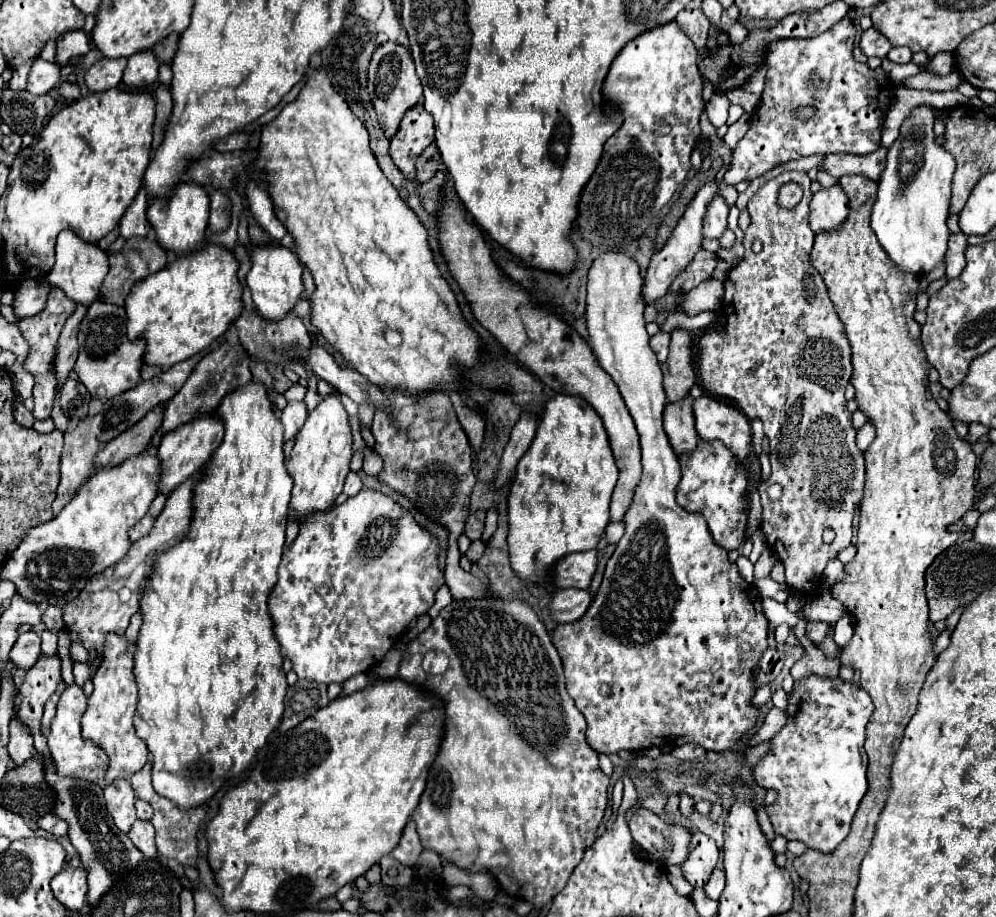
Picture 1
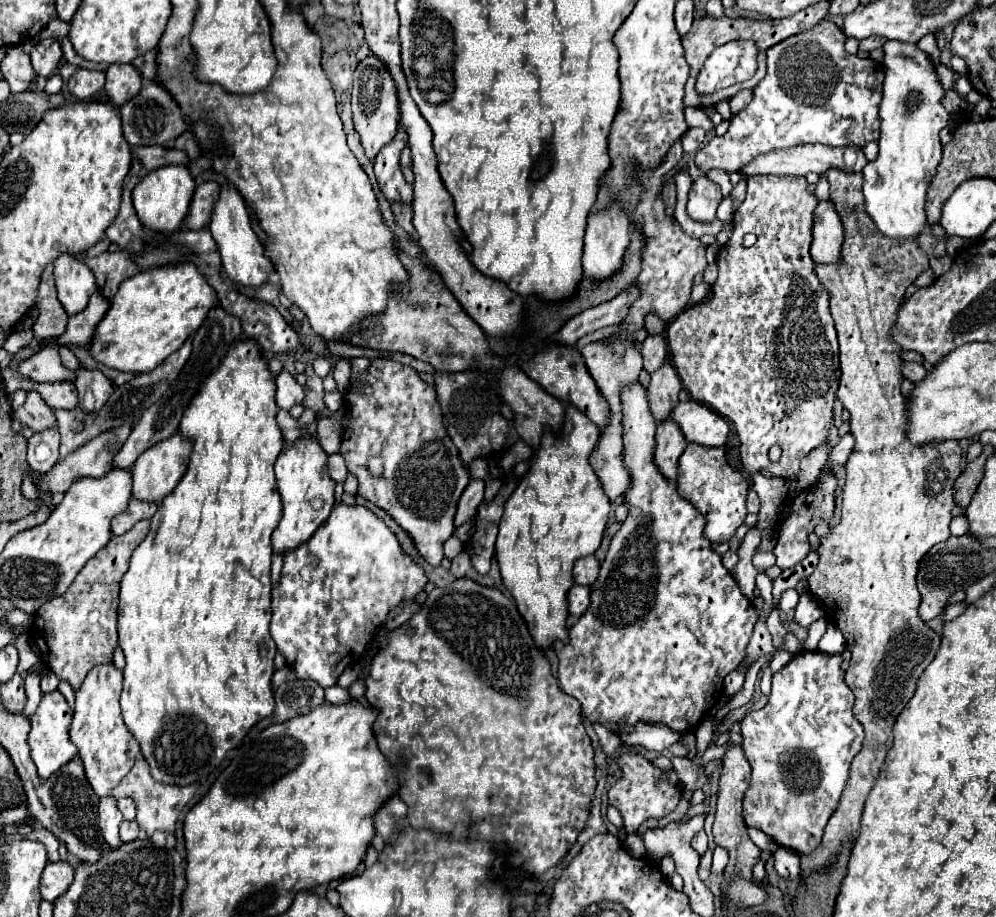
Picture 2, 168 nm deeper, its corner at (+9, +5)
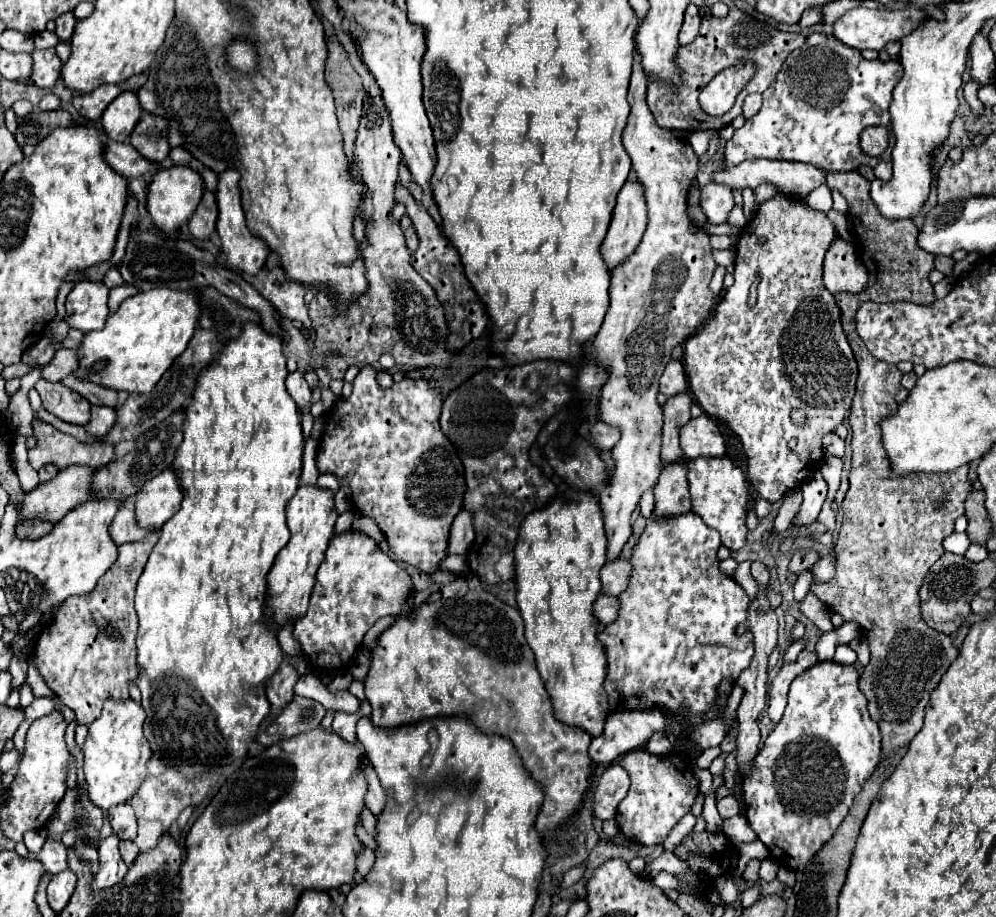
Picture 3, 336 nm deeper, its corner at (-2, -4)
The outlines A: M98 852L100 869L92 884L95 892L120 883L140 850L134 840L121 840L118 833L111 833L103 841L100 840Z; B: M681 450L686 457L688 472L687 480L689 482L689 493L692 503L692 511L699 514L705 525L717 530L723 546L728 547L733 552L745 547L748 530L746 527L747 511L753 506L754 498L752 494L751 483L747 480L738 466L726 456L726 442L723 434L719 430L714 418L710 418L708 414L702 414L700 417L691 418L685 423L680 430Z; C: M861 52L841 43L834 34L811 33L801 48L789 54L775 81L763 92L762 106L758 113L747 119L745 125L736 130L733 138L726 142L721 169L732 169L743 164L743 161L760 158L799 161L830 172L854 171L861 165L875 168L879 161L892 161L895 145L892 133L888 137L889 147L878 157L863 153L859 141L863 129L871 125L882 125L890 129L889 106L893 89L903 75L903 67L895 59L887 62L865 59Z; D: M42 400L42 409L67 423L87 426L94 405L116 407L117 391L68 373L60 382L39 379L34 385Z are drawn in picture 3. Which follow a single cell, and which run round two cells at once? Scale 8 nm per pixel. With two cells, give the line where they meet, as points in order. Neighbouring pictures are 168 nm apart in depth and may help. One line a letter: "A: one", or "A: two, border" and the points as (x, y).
A: two, border (122, 840), (118, 847), (122, 860), (127, 867)
B: two, border (725, 456), (696, 456), (688, 460)
C: one
D: two, border (60, 383), (74, 389), (92, 403)

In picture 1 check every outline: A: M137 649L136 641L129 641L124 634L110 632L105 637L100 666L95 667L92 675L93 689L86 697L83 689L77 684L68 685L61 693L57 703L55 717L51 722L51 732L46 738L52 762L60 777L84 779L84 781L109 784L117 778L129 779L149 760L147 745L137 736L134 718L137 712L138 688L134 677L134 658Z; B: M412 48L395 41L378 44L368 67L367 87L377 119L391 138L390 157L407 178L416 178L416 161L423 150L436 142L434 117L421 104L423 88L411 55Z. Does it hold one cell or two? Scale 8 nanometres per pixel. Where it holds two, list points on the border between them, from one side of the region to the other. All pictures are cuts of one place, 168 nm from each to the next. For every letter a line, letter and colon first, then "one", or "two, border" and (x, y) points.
A: two, border (87, 697), (86, 709), (80, 720), (81, 733), (92, 740), (108, 757), (103, 780)
B: two, border (420, 103), (414, 104), (402, 116), (391, 138)

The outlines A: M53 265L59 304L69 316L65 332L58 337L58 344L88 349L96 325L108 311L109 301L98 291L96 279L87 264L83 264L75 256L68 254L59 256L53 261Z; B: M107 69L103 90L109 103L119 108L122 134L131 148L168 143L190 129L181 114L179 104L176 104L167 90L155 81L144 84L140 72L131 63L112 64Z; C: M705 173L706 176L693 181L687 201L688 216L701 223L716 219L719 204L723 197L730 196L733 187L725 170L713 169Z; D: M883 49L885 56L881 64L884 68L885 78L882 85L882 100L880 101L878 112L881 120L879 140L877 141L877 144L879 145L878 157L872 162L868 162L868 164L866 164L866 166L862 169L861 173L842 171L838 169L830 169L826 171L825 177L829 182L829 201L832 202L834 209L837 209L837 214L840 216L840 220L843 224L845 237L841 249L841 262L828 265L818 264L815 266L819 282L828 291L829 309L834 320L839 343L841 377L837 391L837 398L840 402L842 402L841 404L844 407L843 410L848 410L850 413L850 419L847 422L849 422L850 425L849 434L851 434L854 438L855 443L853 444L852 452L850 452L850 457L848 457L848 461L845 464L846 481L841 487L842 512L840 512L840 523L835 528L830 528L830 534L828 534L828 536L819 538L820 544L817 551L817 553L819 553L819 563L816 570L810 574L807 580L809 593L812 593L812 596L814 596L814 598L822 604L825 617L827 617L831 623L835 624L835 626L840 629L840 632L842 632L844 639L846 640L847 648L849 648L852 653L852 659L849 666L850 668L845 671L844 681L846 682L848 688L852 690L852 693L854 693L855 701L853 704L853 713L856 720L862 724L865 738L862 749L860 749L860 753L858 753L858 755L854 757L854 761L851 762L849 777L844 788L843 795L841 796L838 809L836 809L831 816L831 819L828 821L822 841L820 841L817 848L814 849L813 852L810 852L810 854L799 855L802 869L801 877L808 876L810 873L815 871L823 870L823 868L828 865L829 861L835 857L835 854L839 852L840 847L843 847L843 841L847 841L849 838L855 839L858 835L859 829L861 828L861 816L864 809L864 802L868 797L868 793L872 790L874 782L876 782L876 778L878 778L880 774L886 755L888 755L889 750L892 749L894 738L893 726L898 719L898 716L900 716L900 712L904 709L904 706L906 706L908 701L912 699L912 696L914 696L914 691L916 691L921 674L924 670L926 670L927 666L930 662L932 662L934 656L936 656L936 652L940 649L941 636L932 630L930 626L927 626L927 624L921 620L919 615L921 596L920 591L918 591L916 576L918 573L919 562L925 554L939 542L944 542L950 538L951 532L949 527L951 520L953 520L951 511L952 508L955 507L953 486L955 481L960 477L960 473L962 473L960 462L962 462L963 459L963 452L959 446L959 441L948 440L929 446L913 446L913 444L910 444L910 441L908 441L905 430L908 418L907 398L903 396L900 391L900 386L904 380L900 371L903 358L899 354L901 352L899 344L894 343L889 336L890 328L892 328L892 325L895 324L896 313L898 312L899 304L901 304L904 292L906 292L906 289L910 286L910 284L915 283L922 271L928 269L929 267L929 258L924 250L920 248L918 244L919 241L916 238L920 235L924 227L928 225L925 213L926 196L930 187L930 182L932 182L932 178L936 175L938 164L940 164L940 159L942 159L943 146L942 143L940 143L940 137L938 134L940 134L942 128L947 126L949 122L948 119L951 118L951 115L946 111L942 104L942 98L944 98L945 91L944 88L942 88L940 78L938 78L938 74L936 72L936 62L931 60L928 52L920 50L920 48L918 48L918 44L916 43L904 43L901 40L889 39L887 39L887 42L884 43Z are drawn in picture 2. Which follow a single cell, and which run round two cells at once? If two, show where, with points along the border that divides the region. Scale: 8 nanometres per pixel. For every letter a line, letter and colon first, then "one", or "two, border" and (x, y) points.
A: two, border (98, 291), (89, 298), (81, 311), (69, 316)
B: two, border (144, 84), (136, 95), (119, 108)
C: two, border (706, 176), (720, 188), (720, 193), (723, 196)
D: two, border (861, 172), (864, 210), (875, 225), (890, 238), (915, 238)

